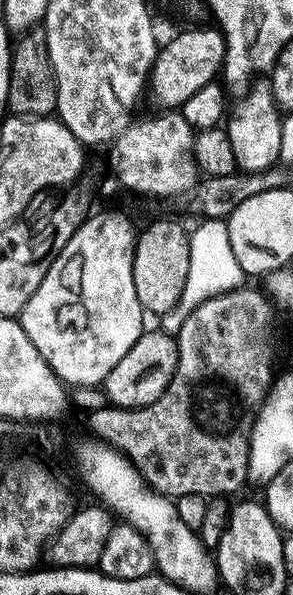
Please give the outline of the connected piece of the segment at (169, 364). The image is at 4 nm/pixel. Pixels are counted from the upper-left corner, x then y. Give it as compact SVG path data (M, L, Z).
M145 329L134 348L130 348L130 352L126 352L126 356L122 356L114 368L110 368L103 380L102 391L104 390L111 405L122 410L137 410L154 404L158 396L162 396L162 392L172 385L172 376L176 373L178 342L173 335L171 338L170 335L163 334L168 332L160 330Z

